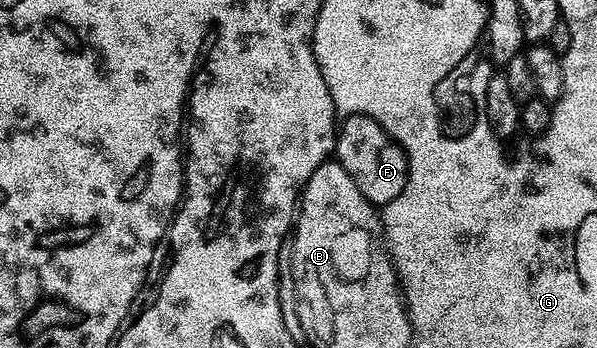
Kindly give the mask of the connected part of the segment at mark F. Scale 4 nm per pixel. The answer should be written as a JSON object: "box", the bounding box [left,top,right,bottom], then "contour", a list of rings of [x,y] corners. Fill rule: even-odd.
{"box":[334,111,414,208],"contour":[[[362,111],[338,114],[334,156],[339,165],[349,171],[361,195],[365,195],[365,199],[369,199],[376,207],[388,205],[392,208],[396,203],[401,203],[404,191],[412,184],[414,177],[411,176],[411,153],[405,154],[404,151],[408,145],[407,138],[395,134],[393,127],[385,124],[385,119],[372,118],[370,113]]]}

